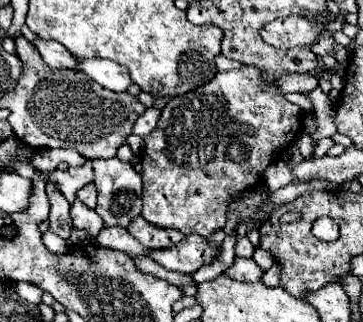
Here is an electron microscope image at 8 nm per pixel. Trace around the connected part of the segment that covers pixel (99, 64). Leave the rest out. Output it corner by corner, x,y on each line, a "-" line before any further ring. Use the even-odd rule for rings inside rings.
80,59
80,71
110,91
126,91
132,85
126,67
108,59

